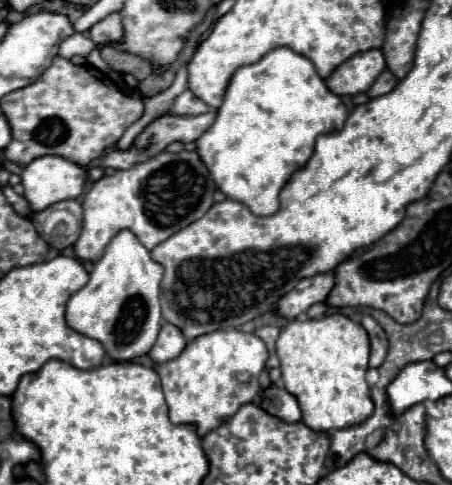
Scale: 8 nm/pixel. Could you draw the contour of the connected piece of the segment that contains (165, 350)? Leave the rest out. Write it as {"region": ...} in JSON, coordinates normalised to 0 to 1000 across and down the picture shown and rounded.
{"region":[[[363,666],[358,670],[358,682],[350,691],[350,703],[341,707],[336,724],[332,724],[332,736],[345,744],[345,748],[367,748],[385,736],[394,736],[394,728],[403,728],[403,720],[412,715],[412,695],[403,691],[403,682],[381,670],[381,666]]]}

